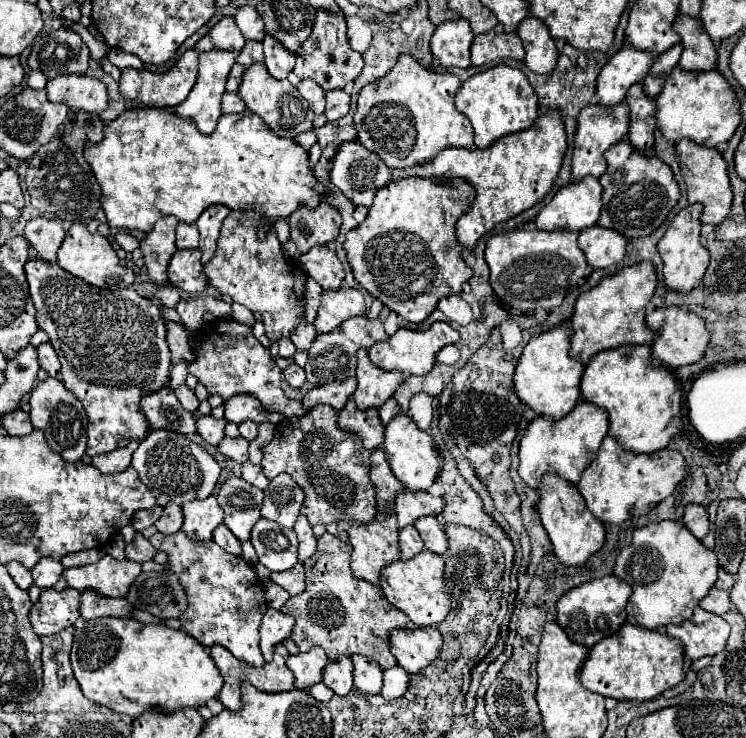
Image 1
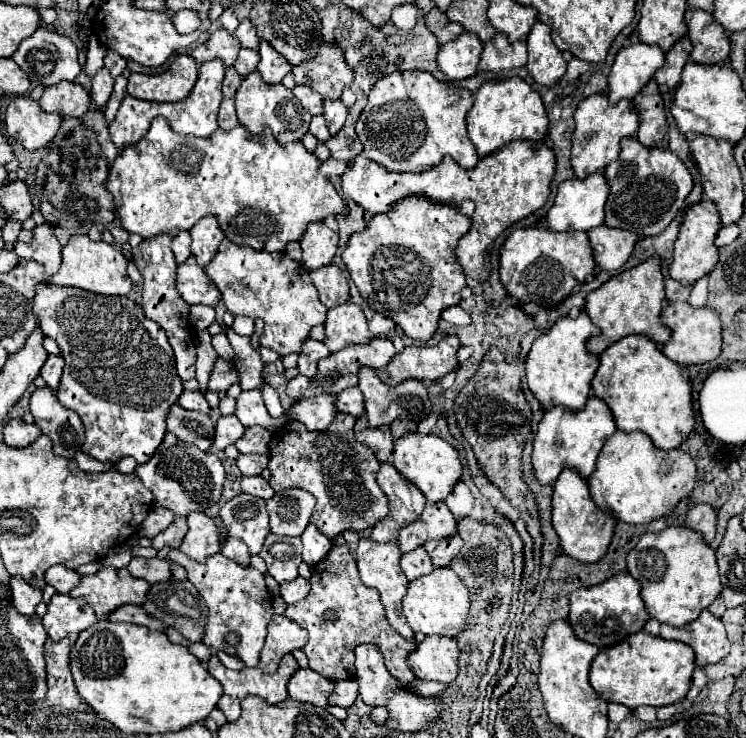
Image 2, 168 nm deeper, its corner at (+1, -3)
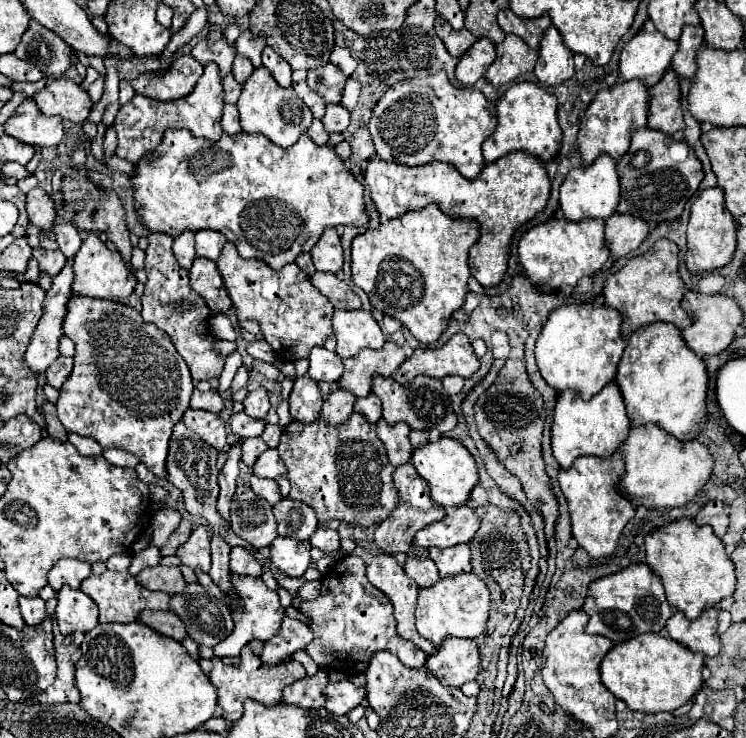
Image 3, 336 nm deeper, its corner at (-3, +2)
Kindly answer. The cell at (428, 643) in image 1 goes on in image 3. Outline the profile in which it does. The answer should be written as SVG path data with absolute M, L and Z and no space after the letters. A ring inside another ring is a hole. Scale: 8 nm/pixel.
M444 637L436 653L428 657L426 669L444 685L462 687L478 675L478 647L474 639Z

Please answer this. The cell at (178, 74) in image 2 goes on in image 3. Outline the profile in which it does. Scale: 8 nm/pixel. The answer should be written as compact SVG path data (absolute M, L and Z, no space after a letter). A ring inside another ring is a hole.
M178 55L166 71L148 71L132 81L136 93L158 101L174 101L186 97L202 77L202 63L192 55Z

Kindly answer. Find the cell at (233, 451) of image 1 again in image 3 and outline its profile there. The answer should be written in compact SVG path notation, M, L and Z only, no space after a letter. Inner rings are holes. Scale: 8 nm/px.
M266 449L254 463L252 475L256 477L266 477L266 479L276 479L278 475L284 475L286 467L278 455L276 449Z

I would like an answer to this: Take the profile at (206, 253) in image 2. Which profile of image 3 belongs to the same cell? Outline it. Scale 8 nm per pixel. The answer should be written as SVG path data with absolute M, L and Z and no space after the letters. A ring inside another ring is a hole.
M202 229L195 233L195 251L198 257L206 257L206 259L216 261L224 243L226 243L226 237L218 231Z

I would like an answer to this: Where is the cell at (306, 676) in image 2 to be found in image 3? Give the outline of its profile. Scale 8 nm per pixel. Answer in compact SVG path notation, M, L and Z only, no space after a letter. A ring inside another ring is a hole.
M320 669L316 675L298 679L296 683L288 685L282 695L282 701L304 709L320 709L326 703L326 695L324 695L326 685L328 685L328 673Z

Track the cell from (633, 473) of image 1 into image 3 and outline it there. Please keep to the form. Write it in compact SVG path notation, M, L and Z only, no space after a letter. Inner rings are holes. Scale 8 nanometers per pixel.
M658 425L632 427L626 441L618 447L618 455L624 459L624 473L620 475L618 489L626 493L630 501L642 507L682 507L686 505L710 479L712 473L712 455L698 441L678 441L672 435L666 435Z

